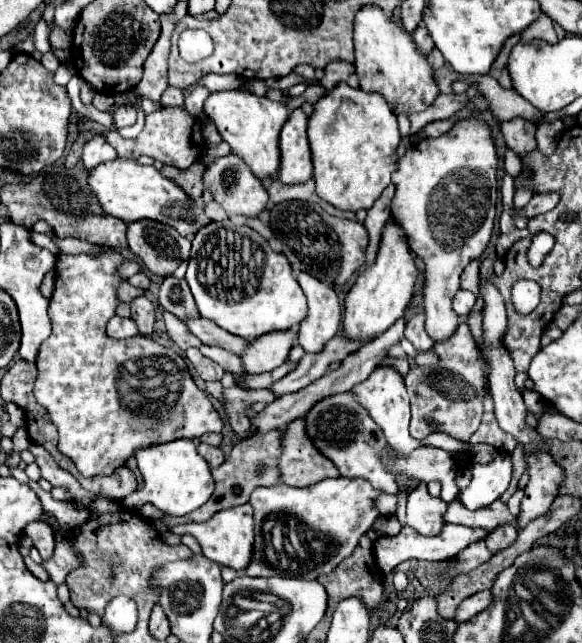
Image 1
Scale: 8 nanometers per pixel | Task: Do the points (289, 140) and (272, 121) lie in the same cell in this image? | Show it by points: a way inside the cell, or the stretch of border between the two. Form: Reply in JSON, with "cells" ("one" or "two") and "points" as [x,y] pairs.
{"cells":"two","points":[[276,175],[280,164],[279,136],[281,130],[283,129],[283,126],[285,125],[285,122],[288,120],[291,110]]}

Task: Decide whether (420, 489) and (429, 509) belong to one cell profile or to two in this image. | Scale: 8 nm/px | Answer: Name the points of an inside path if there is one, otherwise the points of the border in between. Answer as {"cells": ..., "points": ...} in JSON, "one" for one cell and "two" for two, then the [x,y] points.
{"cells":"one","points":[[425,499]]}

